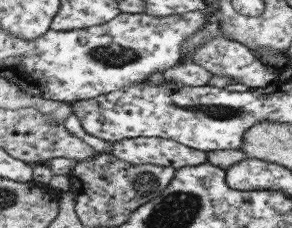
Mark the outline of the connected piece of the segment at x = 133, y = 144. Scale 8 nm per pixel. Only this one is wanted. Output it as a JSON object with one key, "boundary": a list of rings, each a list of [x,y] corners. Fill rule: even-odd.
{"boundary":[[[137,137],[117,141],[110,153],[129,165],[154,165],[181,169],[207,163],[206,153],[166,138]]]}

